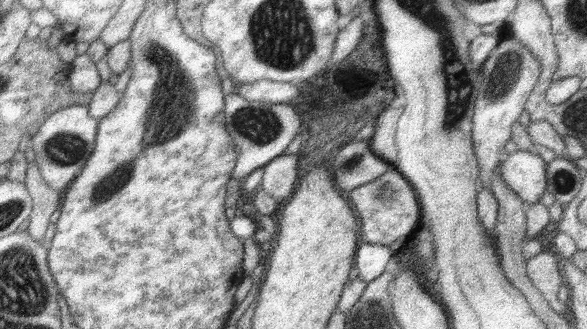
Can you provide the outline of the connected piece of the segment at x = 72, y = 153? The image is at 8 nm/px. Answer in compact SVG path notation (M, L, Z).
M71 105L57 109L53 115L49 115L35 137L31 139L31 149L35 153L35 165L41 173L41 179L45 185L55 191L63 193L69 189L69 185L75 181L75 177L81 173L83 165L91 157L95 149L95 139L97 139L97 125L99 121L89 117L89 109L81 105Z

